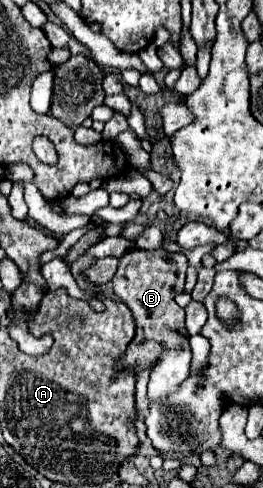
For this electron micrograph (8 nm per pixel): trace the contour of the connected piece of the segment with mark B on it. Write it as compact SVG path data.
M130 249L120 257L118 271L112 279L116 297L126 303L136 321L136 337L128 345L122 361L118 365L130 367L136 375L142 367L154 365L162 349L180 349L188 345L188 331L184 327L184 309L176 305L174 297L184 291L188 259L182 253L168 253L164 249L144 251Z

